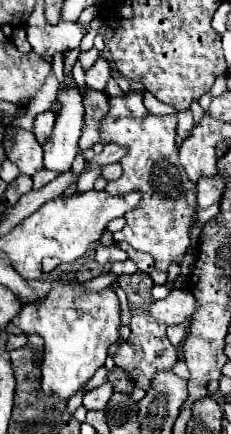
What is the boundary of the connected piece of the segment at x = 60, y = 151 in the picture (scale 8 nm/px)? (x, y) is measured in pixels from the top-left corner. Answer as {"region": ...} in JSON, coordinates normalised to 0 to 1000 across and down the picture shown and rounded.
{"region":[[[281,177],[281,210],[247,219],[264,233],[264,256],[247,260],[247,283],[229,311],[186,334],[195,348],[195,389],[238,399],[273,399],[307,389],[307,376],[333,357],[333,325],[351,316],[359,293],[359,237],[342,205],[316,196],[299,177]]]}

